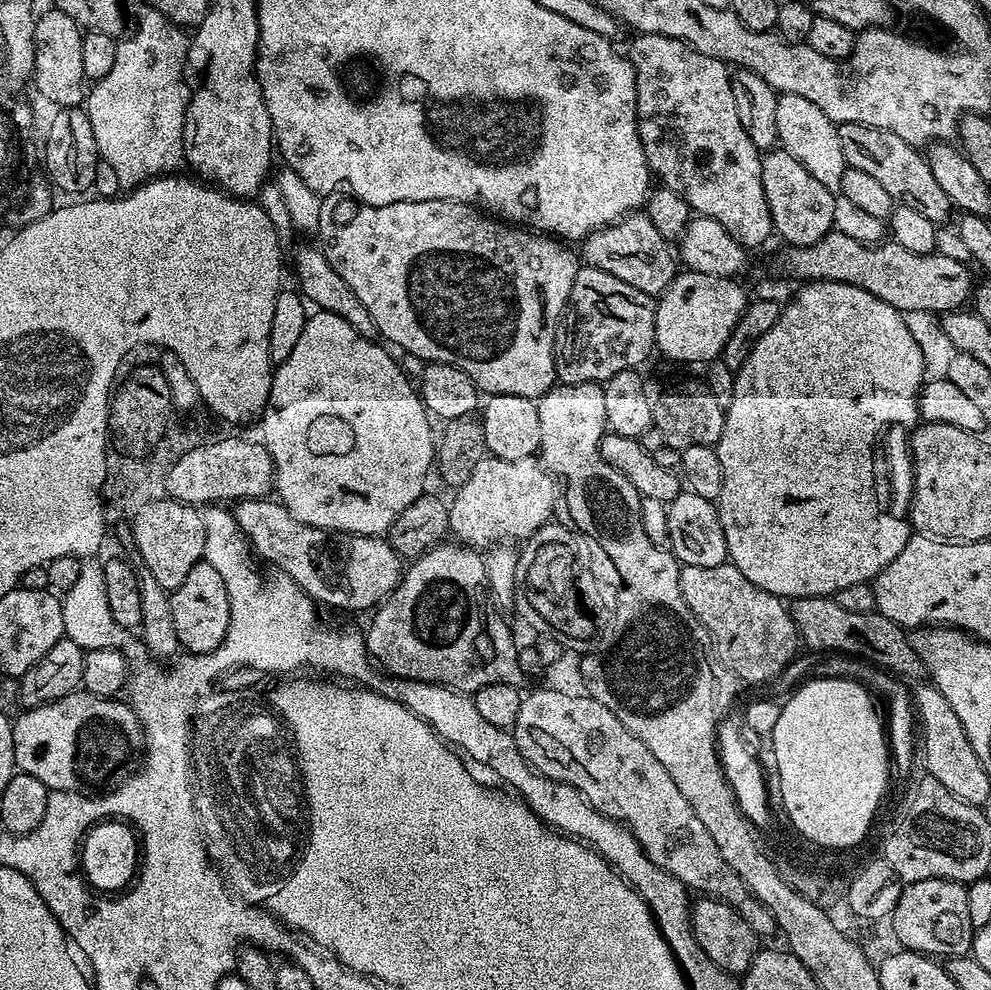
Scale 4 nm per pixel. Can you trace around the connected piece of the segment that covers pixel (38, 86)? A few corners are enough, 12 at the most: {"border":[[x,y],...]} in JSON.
{"border":[[62,9],[35,17],[34,88],[57,109],[86,100],[84,32]]}

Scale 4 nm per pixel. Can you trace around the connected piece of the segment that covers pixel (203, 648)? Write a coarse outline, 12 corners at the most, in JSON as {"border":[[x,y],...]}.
{"border":[[211,559],[199,560],[170,610],[181,649],[207,656],[226,638],[230,602]]}

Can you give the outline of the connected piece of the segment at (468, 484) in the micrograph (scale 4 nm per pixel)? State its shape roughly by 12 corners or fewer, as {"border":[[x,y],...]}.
{"border":[[486,454],[455,489],[448,527],[487,550],[553,519],[536,456]]}

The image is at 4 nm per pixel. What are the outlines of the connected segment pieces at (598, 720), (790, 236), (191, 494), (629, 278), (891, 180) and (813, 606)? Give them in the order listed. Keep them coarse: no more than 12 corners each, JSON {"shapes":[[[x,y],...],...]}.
{"shapes":[[[521,699],[514,735],[541,776],[625,824],[650,862],[774,914],[724,861],[666,766],[602,702]],[[780,146],[760,157],[775,235],[833,231],[837,197]],[[224,434],[173,468],[176,500],[216,506],[273,491],[259,439]],[[640,210],[584,237],[582,260],[653,298],[678,274]],[[837,127],[844,163],[937,226],[953,211],[928,157],[898,134]],[[802,596],[789,612],[816,650],[923,675],[909,633],[875,610]]]}

